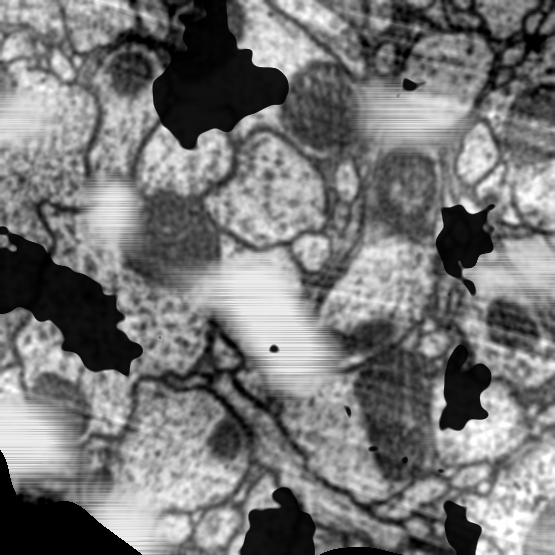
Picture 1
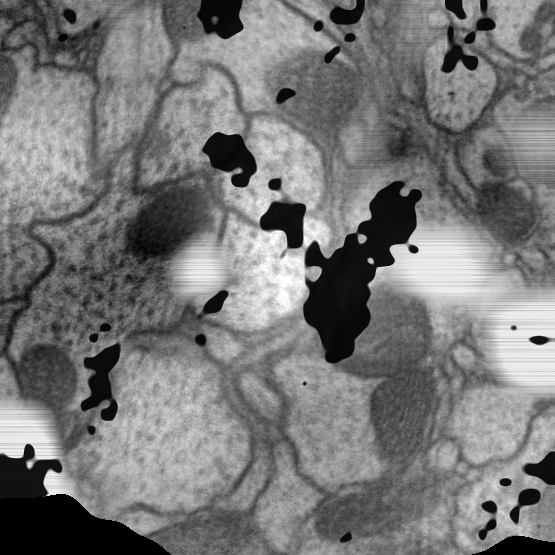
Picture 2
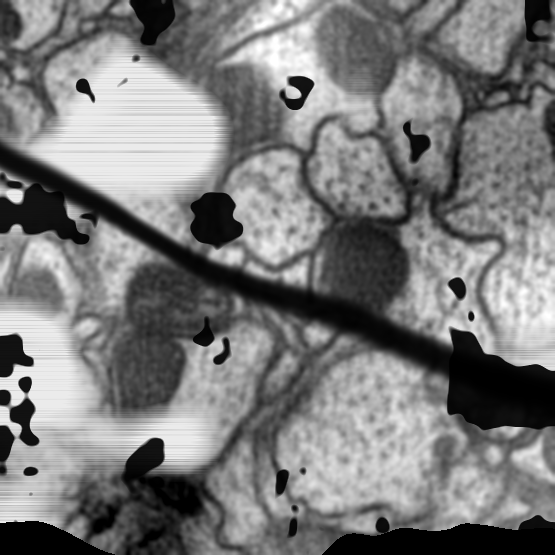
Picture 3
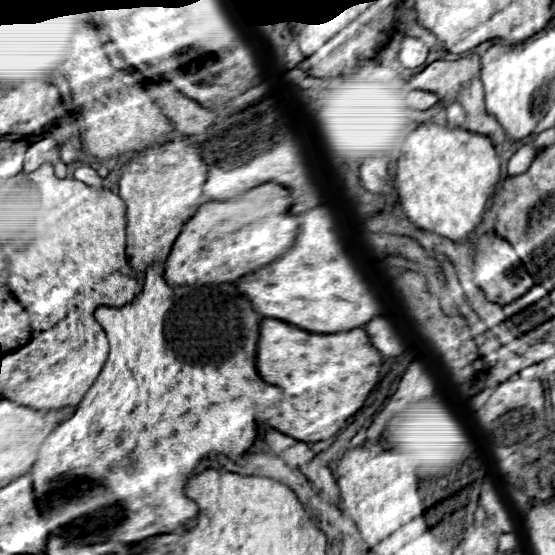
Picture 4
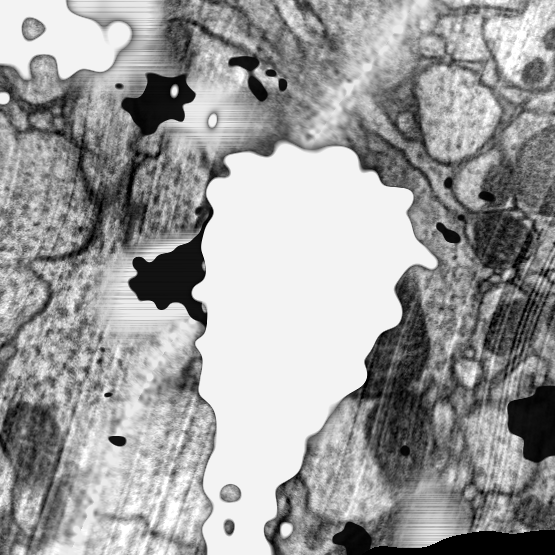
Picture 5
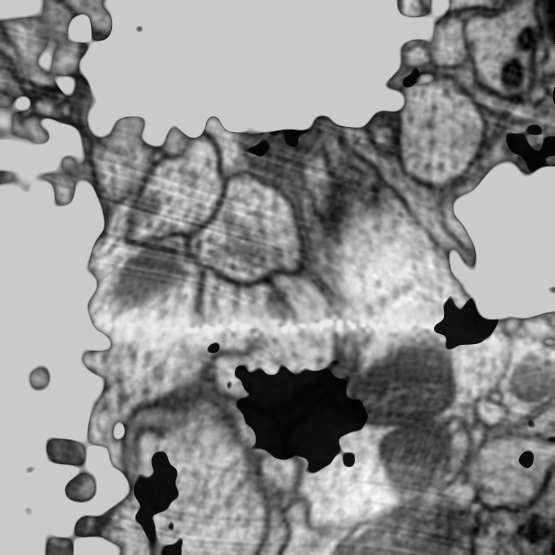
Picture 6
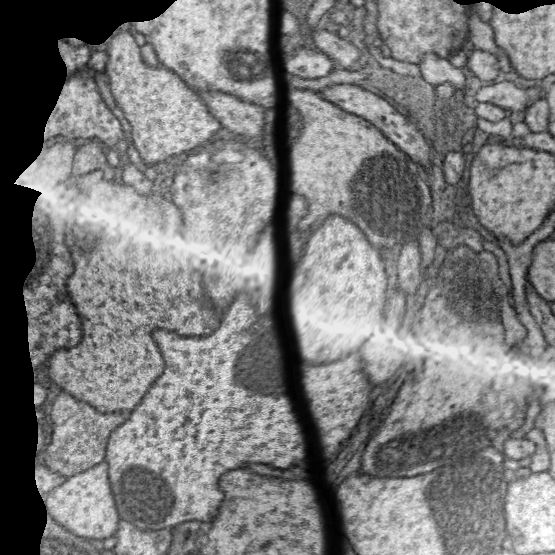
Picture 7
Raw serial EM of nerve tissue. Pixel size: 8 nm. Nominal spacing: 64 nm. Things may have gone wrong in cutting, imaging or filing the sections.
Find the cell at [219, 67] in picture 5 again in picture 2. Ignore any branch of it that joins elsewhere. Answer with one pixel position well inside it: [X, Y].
[293, 68]

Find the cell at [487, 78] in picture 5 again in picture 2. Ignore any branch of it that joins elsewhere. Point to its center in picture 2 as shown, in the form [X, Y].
[480, 39]

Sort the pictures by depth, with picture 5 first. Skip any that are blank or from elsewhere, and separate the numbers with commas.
5, 6, 2, 3, 4, 7, 1

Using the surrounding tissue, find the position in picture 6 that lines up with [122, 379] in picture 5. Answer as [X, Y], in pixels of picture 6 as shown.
[130, 369]

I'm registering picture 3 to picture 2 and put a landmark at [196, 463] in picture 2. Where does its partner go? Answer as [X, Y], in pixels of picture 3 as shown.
[325, 465]

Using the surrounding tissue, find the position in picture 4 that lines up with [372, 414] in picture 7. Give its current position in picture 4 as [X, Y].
[379, 390]

